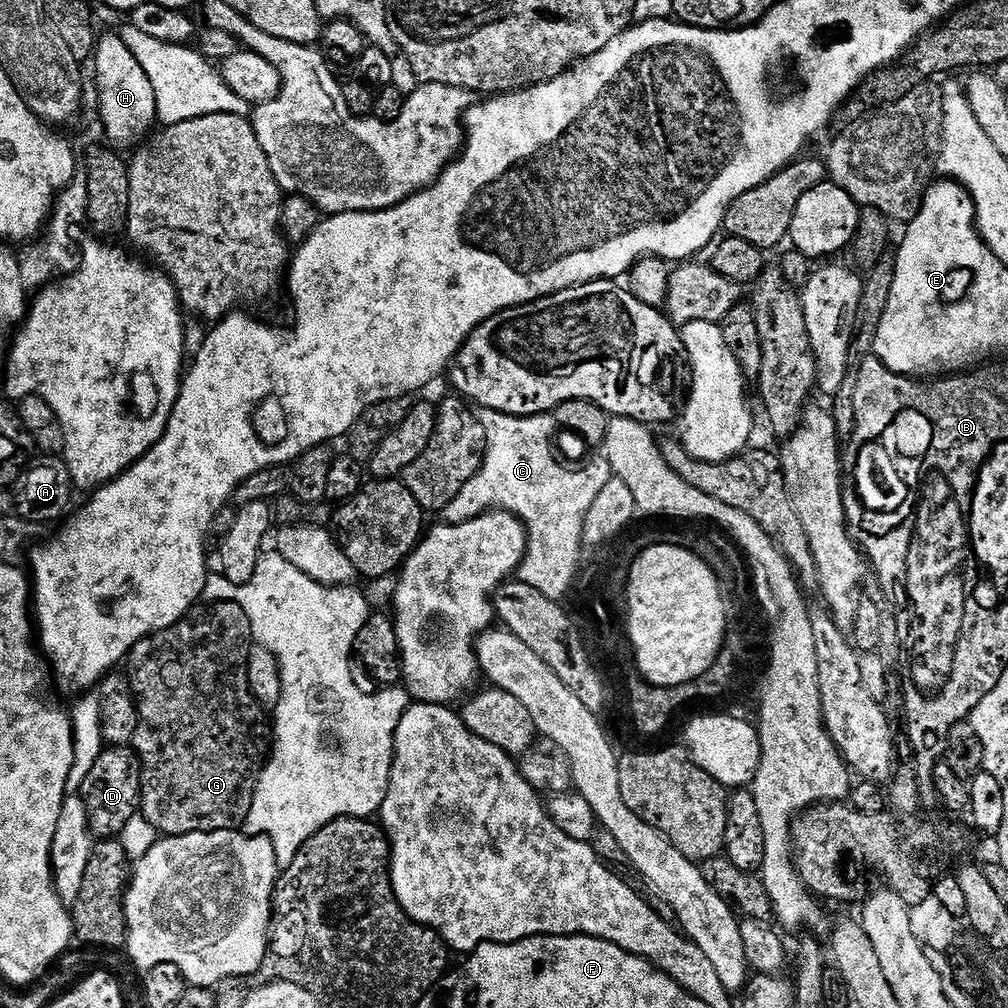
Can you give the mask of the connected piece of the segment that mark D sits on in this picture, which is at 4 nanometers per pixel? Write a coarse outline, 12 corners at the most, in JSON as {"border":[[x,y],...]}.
{"border":[[105,747],[83,797],[96,840],[140,812],[140,756]]}

